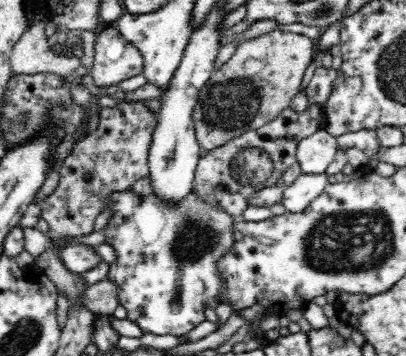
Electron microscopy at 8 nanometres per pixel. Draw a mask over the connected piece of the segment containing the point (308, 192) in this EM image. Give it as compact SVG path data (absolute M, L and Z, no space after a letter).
M302 173L292 184L282 186L284 208L290 212L304 210L317 196L324 192L330 183L327 173L306 174Z

